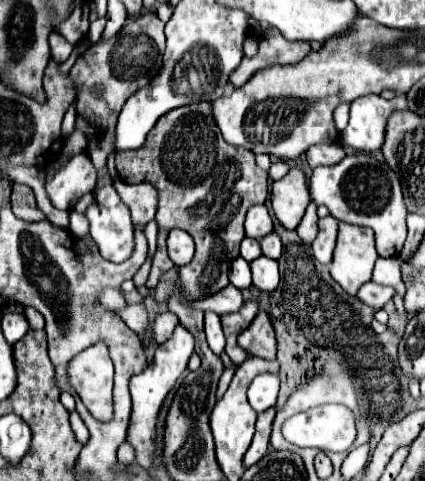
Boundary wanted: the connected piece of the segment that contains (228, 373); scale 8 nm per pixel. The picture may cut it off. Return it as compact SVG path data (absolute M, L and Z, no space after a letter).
M231 366L231 368L225 368L225 372L223 372L223 376L221 376L221 380L219 380L216 398L219 400L223 397L223 394L227 391L227 386L229 386L229 382L231 382L231 378L233 378L233 374L235 374L235 368Z

